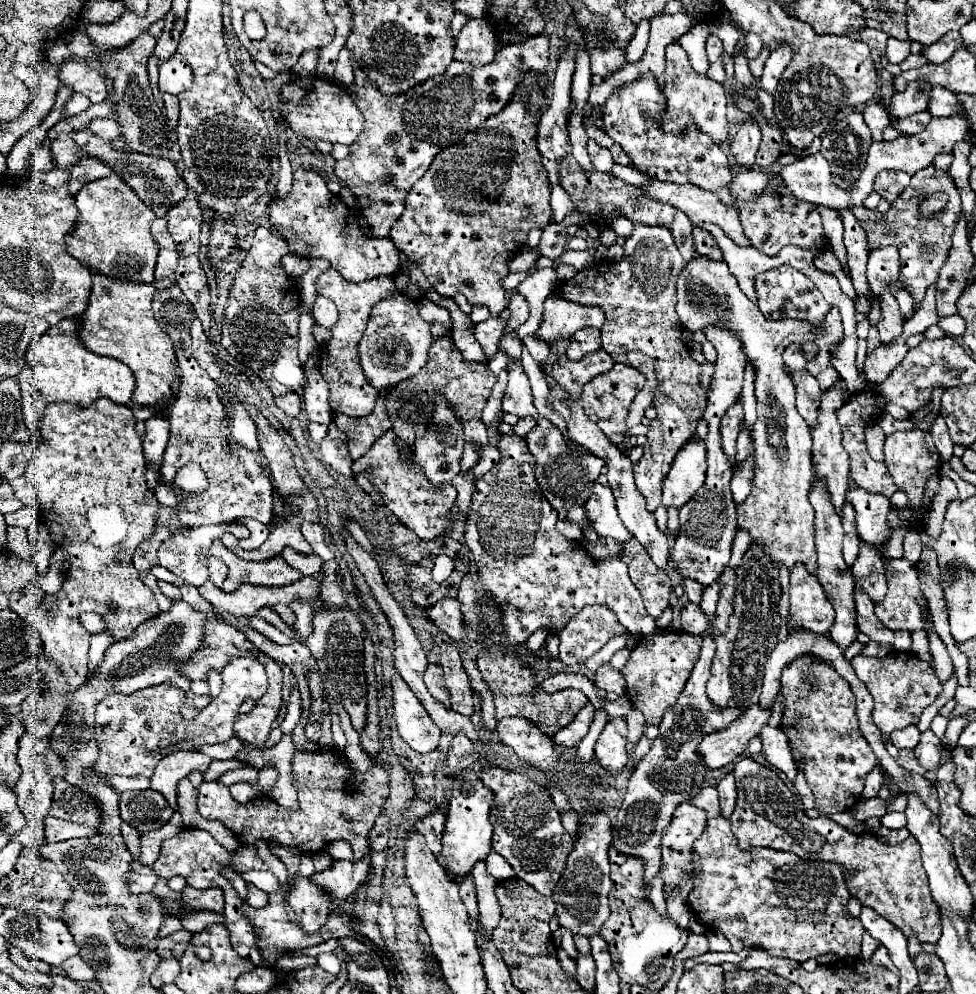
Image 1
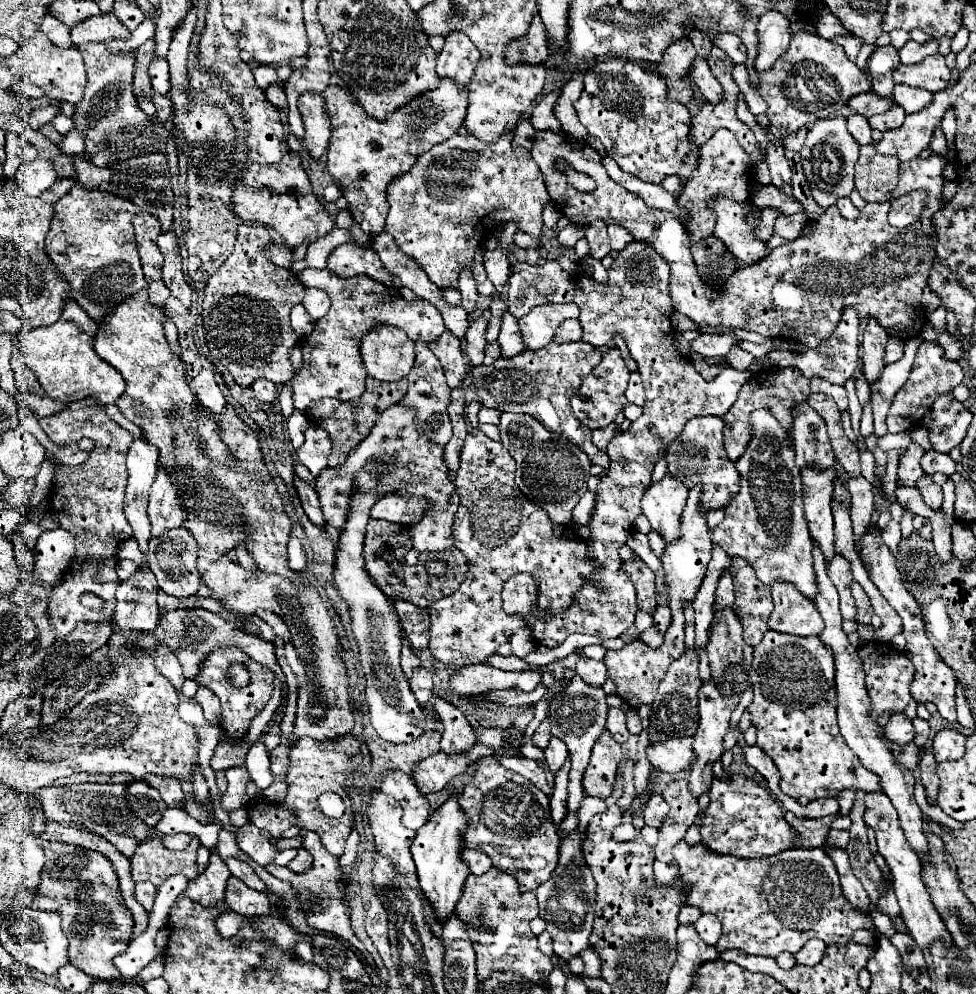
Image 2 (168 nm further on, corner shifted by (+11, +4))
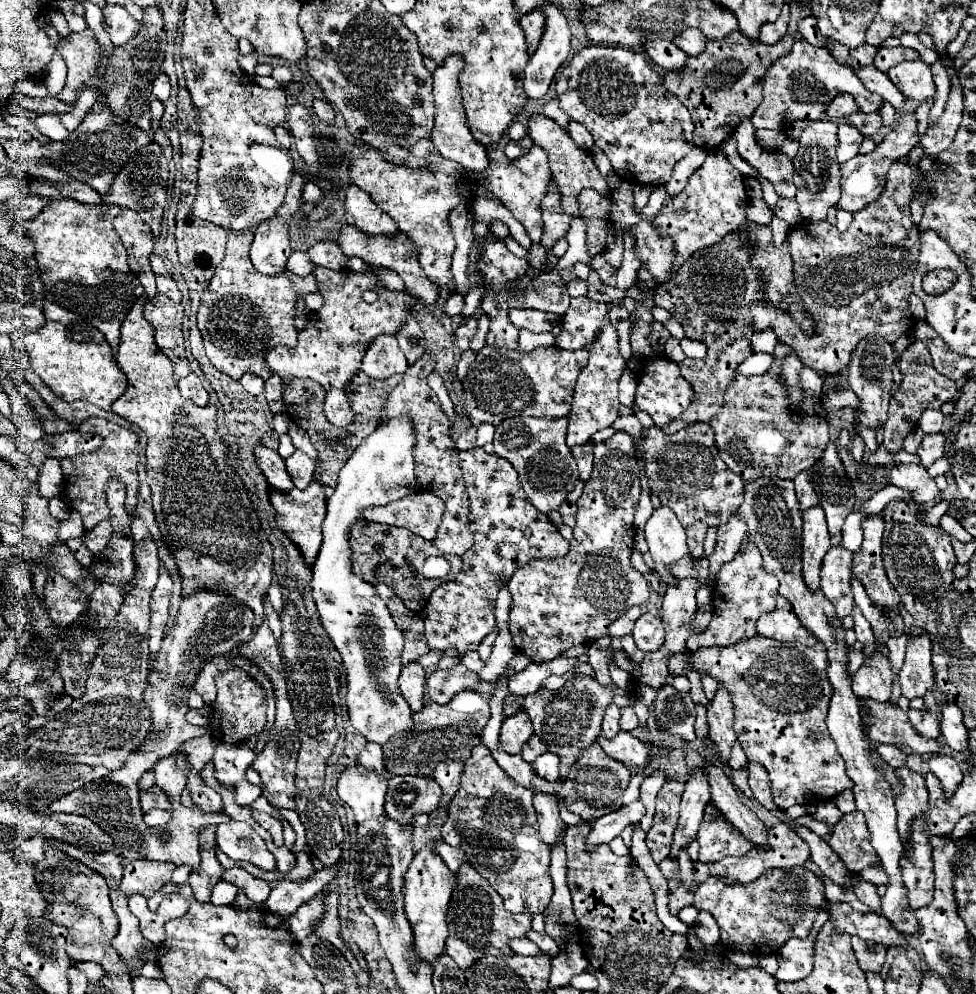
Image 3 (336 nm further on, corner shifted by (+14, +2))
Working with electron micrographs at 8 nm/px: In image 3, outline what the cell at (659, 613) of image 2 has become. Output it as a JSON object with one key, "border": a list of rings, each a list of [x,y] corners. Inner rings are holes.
{"border":[[[646,612],[642,614],[632,630],[632,638],[636,642],[636,646],[642,652],[654,652],[664,644],[664,626],[660,622],[658,616]]]}

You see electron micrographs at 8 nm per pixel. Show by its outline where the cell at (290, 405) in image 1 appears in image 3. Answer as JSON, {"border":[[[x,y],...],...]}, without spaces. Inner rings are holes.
{"border":[[[244,374],[244,378],[240,378],[240,384],[252,396],[260,396],[264,392],[264,380],[256,374]]]}

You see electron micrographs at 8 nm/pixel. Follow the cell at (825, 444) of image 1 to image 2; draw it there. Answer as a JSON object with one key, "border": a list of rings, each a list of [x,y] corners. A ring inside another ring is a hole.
{"border":[[[801,468],[803,476],[803,502],[805,502],[805,518],[809,522],[811,538],[815,538],[827,558],[833,560],[833,514],[831,514],[831,492],[833,482],[837,478],[837,470],[823,468],[823,472],[815,472],[815,468]]]}

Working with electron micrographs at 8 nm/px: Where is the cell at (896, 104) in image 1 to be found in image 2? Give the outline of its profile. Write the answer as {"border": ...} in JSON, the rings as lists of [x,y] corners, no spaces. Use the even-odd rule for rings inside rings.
{"border":[[[863,92],[863,94],[857,94],[849,100],[849,108],[863,114],[863,116],[875,116],[875,114],[883,114],[887,110],[891,110],[895,106],[895,100],[893,98],[883,98],[875,92]]]}

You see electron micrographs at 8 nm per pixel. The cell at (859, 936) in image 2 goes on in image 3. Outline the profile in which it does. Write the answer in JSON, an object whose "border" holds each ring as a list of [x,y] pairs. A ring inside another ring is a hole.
{"border":[[[852,938],[852,948],[862,972],[880,972],[886,958],[884,946],[870,940],[862,940],[862,938]]]}

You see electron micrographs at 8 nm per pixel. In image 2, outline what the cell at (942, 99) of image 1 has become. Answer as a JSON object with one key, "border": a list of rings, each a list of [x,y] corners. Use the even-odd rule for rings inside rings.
{"border":[[[897,84],[893,88],[893,98],[899,106],[905,108],[907,114],[915,114],[915,112],[923,110],[927,104],[931,104],[933,92],[927,92],[923,88],[911,88],[911,86]]]}

